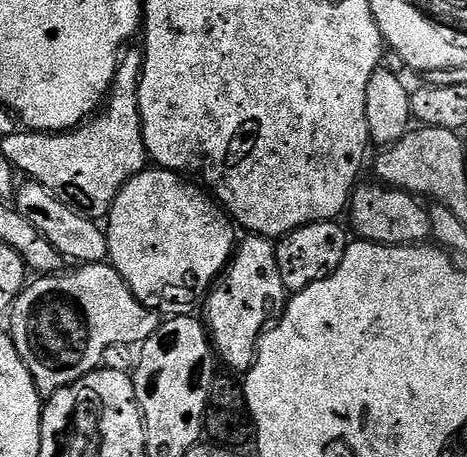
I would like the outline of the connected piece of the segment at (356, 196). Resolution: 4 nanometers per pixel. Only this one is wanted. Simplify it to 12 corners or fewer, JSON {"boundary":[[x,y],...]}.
{"boundary":[[378,181],[356,186],[352,232],[369,243],[422,244],[420,200]]}

